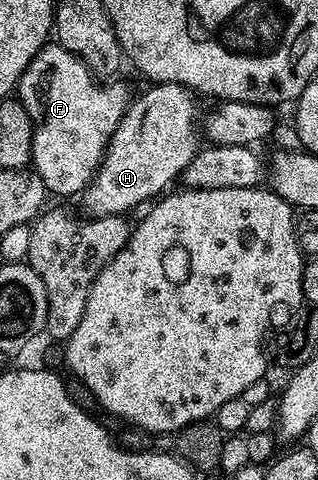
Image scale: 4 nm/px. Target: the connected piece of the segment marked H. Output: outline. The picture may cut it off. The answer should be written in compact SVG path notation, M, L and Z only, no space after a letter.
M157 82L146 93L142 94L137 100L136 98L129 104L129 107L122 119L118 123L118 127L115 128L114 135L111 136L110 143L107 145L107 151L104 153L103 161L100 164L98 172L92 177L91 183L80 195L82 205L84 207L83 212L87 216L91 217L112 217L121 216L127 214L128 210L142 204L144 201L157 198L160 194L163 194L170 186L168 186L175 178L176 180L183 174L184 169L193 161L193 157L200 150L200 143L198 143L198 127L196 121L198 119L198 109L194 100L195 96L192 91L185 88L184 85L170 84L168 82Z

